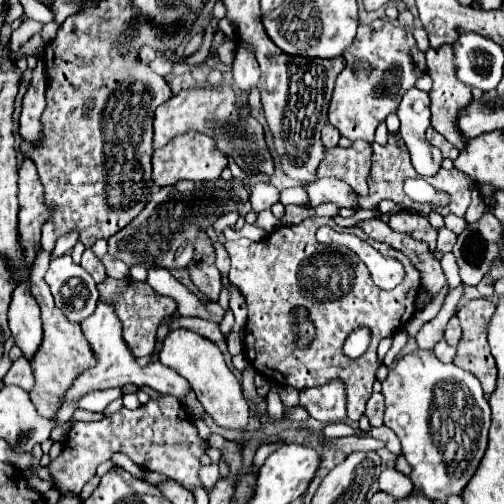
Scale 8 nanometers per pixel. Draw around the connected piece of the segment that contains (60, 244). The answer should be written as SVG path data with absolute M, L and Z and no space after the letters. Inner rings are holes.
M65 234L65 236L61 236L57 240L55 248L53 248L53 258L59 258L63 254L69 254L75 244L77 244L77 234Z

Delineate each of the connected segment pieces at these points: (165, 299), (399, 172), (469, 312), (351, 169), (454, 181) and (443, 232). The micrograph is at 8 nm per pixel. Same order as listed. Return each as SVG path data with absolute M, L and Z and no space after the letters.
M105 278L99 284L99 294L101 300L111 304L115 308L115 314L119 316L121 324L123 324L123 338L129 346L129 352L135 358L141 356L151 356L155 350L155 334L157 334L157 326L165 316L171 316L177 310L177 302L169 296L161 296L157 294L147 282L135 282L131 278Z
M389 134L389 140L385 146L381 144L375 144L373 142L373 164L371 164L371 176L373 176L373 184L369 186L369 196L367 198L361 198L359 196L359 202L361 202L361 208L373 208L377 206L383 198L387 200L393 200L395 204L403 206L403 208L409 208L409 210L415 210L417 214L421 216L427 216L431 214L431 210L435 210L433 206L427 206L427 204L417 204L413 200L409 200L409 196L403 194L403 180L405 176L411 176L411 178L419 178L419 174L413 170L411 162L409 162L409 152L407 152L407 146L401 138L401 134Z
M485 298L469 300L457 312L457 318L463 328L463 338L457 346L455 364L475 374L485 394L491 394L495 390L495 380L497 380L495 360L487 344L487 326L493 318L493 312L495 304Z
M357 140L349 148L335 146L333 150L325 152L325 158L317 168L317 178L337 176L355 188L355 162L357 162Z
M451 168L451 170L439 170L435 176L427 178L427 182L439 190L445 190L451 194L451 204L443 208L443 216L447 214L455 214L455 216L465 216L465 210L469 206L471 200L471 188L473 188L473 180L465 176L465 172Z
M445 226L439 228L437 232L439 232L439 238L437 238L437 250L439 250L441 254L451 252L453 246L455 246L455 242L457 242L457 234L453 234L453 232L447 230Z

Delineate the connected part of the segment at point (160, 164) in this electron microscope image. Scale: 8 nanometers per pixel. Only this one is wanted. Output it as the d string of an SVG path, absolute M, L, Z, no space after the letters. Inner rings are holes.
M185 134L179 148L161 148L153 152L153 182L155 186L167 186L181 178L185 180L215 180L227 166L227 158L215 146L213 138L207 134Z

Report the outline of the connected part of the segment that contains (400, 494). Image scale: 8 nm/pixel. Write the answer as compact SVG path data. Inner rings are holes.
M387 468L379 476L379 490L391 494L395 500L403 500L413 494L413 482L409 482L409 476Z

